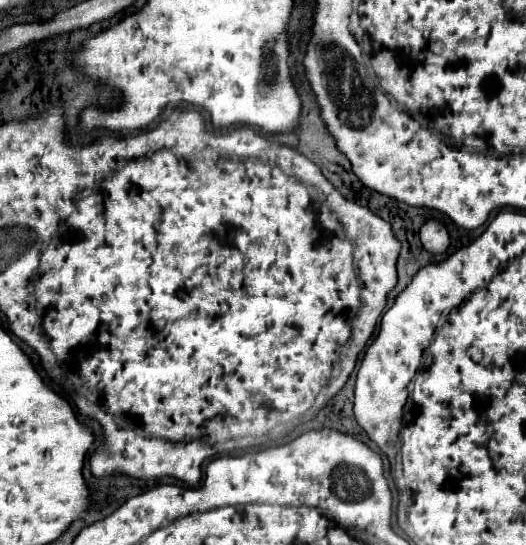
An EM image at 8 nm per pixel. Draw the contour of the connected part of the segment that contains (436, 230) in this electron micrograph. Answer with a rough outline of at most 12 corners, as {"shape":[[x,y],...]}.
{"shape":[[434,219],[420,227],[422,247],[434,255],[450,245],[446,227]]}

